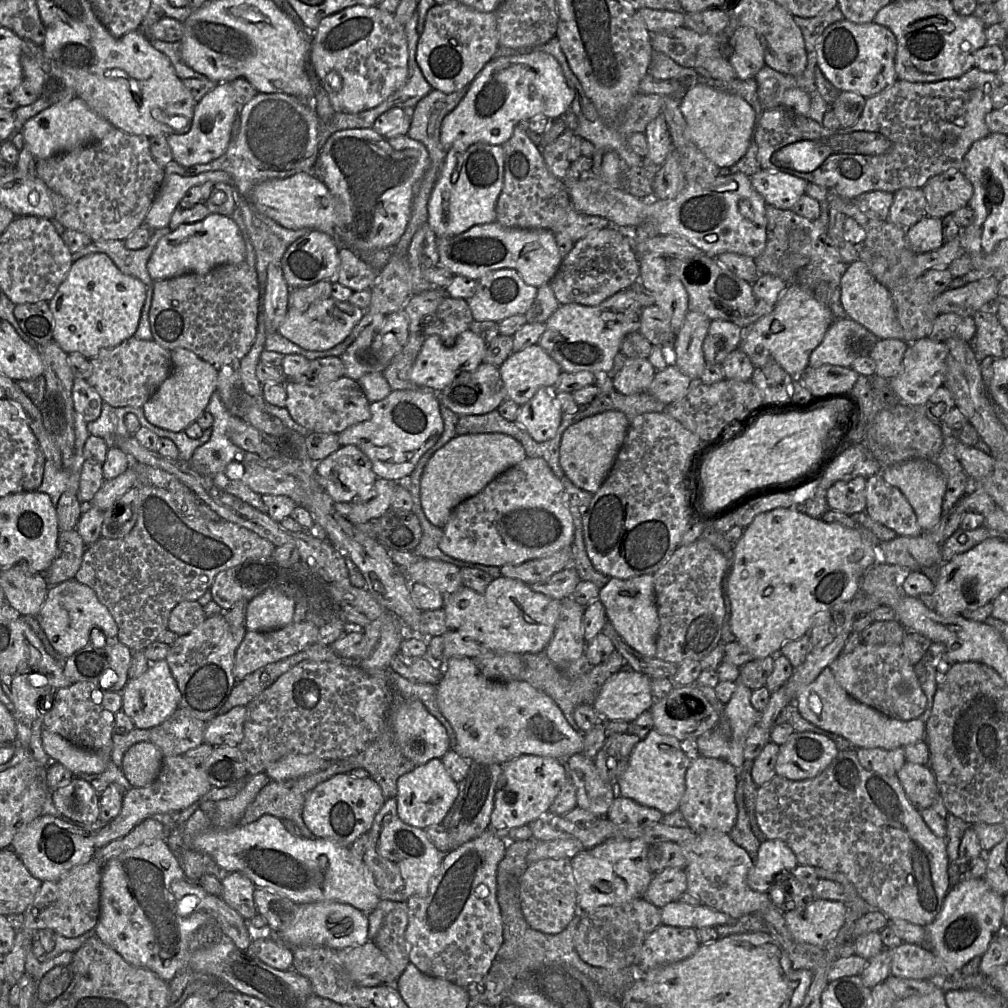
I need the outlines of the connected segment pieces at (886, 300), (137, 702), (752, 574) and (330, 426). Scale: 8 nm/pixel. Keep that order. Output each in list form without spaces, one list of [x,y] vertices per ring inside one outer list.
[[[861,260],[849,264],[841,279],[841,302],[847,317],[868,329],[877,339],[904,340],[903,329],[897,319],[892,296],[880,284]]]
[[[163,659],[150,664],[141,676],[128,680],[122,690],[122,710],[138,729],[151,729],[163,723],[180,707],[182,699],[167,661]]]
[[[792,507],[776,508],[757,515],[752,523],[744,529],[743,535],[733,546],[732,562],[725,579],[725,594],[731,605],[730,627],[736,641],[747,648],[753,659],[776,656],[785,643],[808,634],[824,612],[829,611],[838,603],[851,601],[860,591],[862,576],[878,562],[879,558],[876,546],[864,540],[857,529],[847,528],[835,523],[826,523],[821,518],[812,518]]]
[[[346,376],[317,386],[296,382],[285,384],[287,399],[285,408],[291,418],[311,433],[339,434],[345,429],[370,419],[370,402],[358,381]]]

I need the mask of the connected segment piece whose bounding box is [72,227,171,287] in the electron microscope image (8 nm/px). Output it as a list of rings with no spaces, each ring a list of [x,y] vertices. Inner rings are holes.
[[[169,227],[152,230],[148,244],[139,250],[129,250],[123,240],[93,241],[80,251],[72,254],[73,262],[93,253],[104,253],[111,258],[117,268],[124,274],[135,277],[147,287],[154,281],[147,270],[147,263],[158,241],[171,233]]]

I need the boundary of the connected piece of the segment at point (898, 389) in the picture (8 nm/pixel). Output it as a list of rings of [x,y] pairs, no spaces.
[[[924,337],[908,343],[901,361],[901,371],[889,379],[889,384],[902,403],[923,406],[930,396],[944,384],[946,373],[947,346],[945,342]]]

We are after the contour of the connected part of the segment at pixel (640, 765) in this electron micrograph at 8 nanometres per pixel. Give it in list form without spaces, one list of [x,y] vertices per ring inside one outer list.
[[[655,728],[634,747],[625,772],[618,778],[615,787],[618,795],[659,810],[663,815],[678,810],[685,792],[686,772],[693,758],[689,750],[675,737],[661,734]]]

